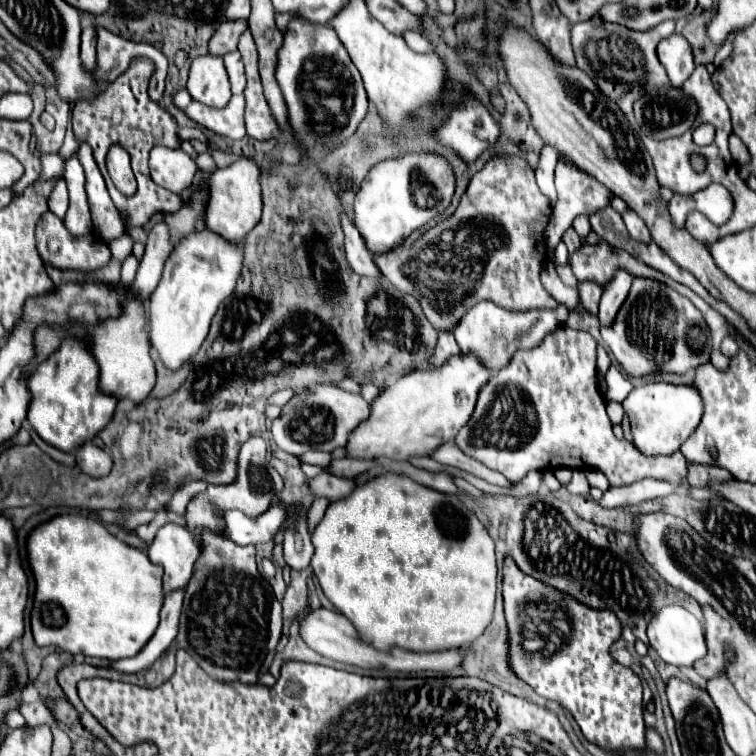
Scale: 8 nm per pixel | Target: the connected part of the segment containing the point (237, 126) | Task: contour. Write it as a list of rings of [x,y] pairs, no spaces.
[[[243,94],[232,95],[225,108],[209,108],[201,102],[191,102],[185,108],[185,114],[191,120],[195,120],[203,128],[209,128],[231,140],[241,140],[247,134],[244,112],[245,98]]]

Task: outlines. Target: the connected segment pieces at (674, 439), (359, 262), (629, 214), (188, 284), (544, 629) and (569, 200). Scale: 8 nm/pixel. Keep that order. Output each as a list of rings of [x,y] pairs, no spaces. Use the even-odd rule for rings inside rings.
[[[651,382],[633,388],[633,392],[621,402],[621,406],[631,422],[633,446],[637,446],[643,456],[671,456],[673,452],[677,452],[681,444],[693,434],[703,414],[701,398],[693,384],[677,386],[669,382]]]
[[[345,216],[341,218],[343,232],[345,232],[345,252],[351,268],[361,274],[361,276],[371,276],[371,278],[381,278],[381,270],[375,266],[371,254],[365,250],[365,244],[361,242],[361,236],[357,234],[355,226],[351,220]]]
[[[627,210],[623,212],[623,222],[629,230],[629,234],[637,240],[637,242],[643,242],[643,244],[649,244],[651,242],[651,234],[649,234],[649,228],[645,226],[643,218],[639,218],[633,210]]]
[[[209,230],[191,234],[171,252],[171,256],[165,262],[165,270],[157,284],[157,290],[149,296],[149,322],[151,322],[149,342],[169,370],[179,370],[201,348],[203,340],[209,334],[211,318],[215,316],[219,304],[233,292],[235,280],[241,272],[241,262],[243,262],[243,248],[237,244],[229,244],[219,234],[213,234]]]
[[[511,556],[503,562],[503,605],[509,634],[509,668],[517,678],[527,682],[539,696],[547,700],[555,700],[563,708],[567,708],[587,742],[597,744],[599,748],[625,754],[629,750],[645,750],[645,722],[643,722],[643,686],[641,678],[627,666],[617,664],[609,648],[615,640],[621,638],[621,620],[613,610],[597,610],[571,594],[557,590],[529,574],[525,574]],[[525,636],[539,638],[539,648],[531,650],[531,644],[525,642]]]
[[[561,158],[557,160],[557,168],[555,168],[555,186],[557,186],[557,194],[559,194],[559,200],[553,208],[553,216],[549,220],[549,226],[545,230],[545,236],[547,236],[547,244],[549,246],[557,246],[563,232],[573,224],[575,216],[577,214],[595,214],[603,208],[607,208],[613,200],[613,192],[607,190],[605,186],[601,186],[601,182],[597,182],[593,176],[589,176],[587,172],[581,172],[577,166],[569,166],[565,164]]]

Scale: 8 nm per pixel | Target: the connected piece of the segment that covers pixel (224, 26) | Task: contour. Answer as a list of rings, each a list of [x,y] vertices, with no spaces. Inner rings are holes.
[[[223,18],[219,28],[215,30],[213,38],[209,40],[209,54],[223,56],[227,52],[237,50],[239,36],[245,32],[245,28],[247,28],[247,20],[243,20],[243,18],[239,18],[239,20]]]

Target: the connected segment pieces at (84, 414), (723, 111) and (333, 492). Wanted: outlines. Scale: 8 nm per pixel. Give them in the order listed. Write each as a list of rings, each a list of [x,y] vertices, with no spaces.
[[[67,338],[57,352],[51,354],[37,370],[29,376],[27,388],[31,392],[31,402],[27,410],[27,420],[31,428],[51,446],[61,452],[75,452],[87,438],[95,438],[111,420],[117,400],[113,396],[103,396],[97,392],[99,368],[87,350],[85,342],[77,338]]]
[[[705,66],[697,68],[693,72],[693,76],[683,84],[681,90],[685,94],[695,96],[697,106],[699,106],[697,122],[711,122],[713,126],[731,126],[729,110],[727,110],[723,98],[719,98],[717,90],[713,88]]]
[[[319,474],[309,480],[309,490],[313,498],[327,498],[329,502],[341,500],[353,492],[353,480],[343,480],[331,474]]]

